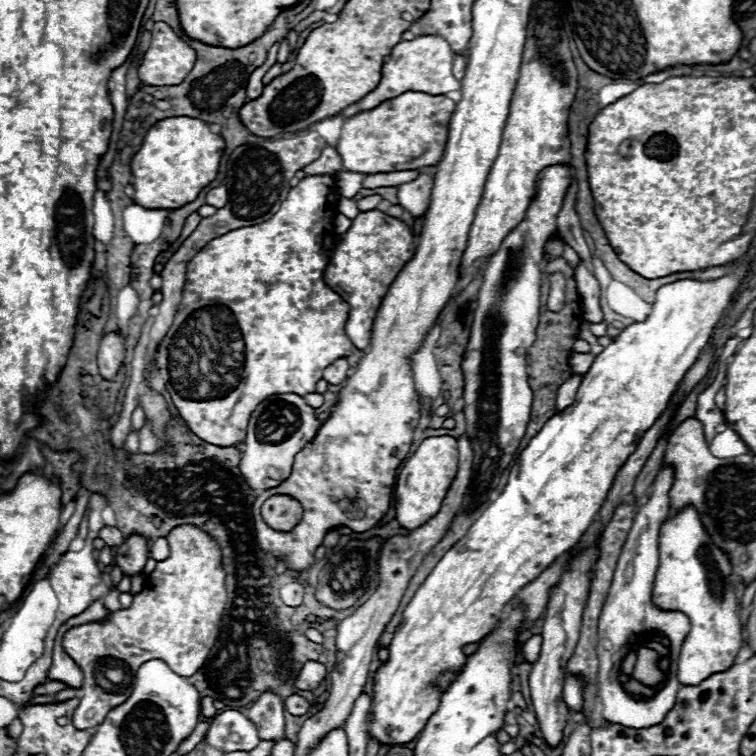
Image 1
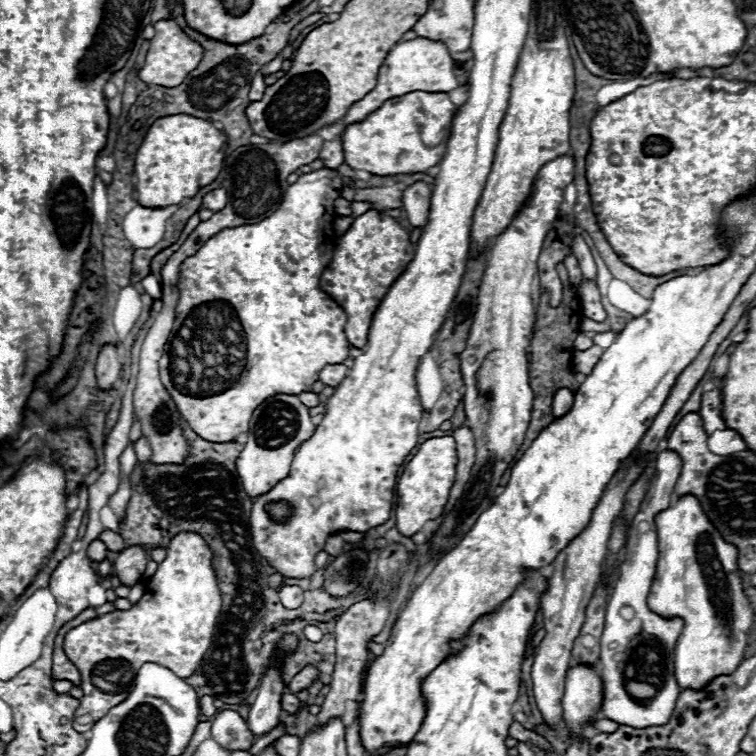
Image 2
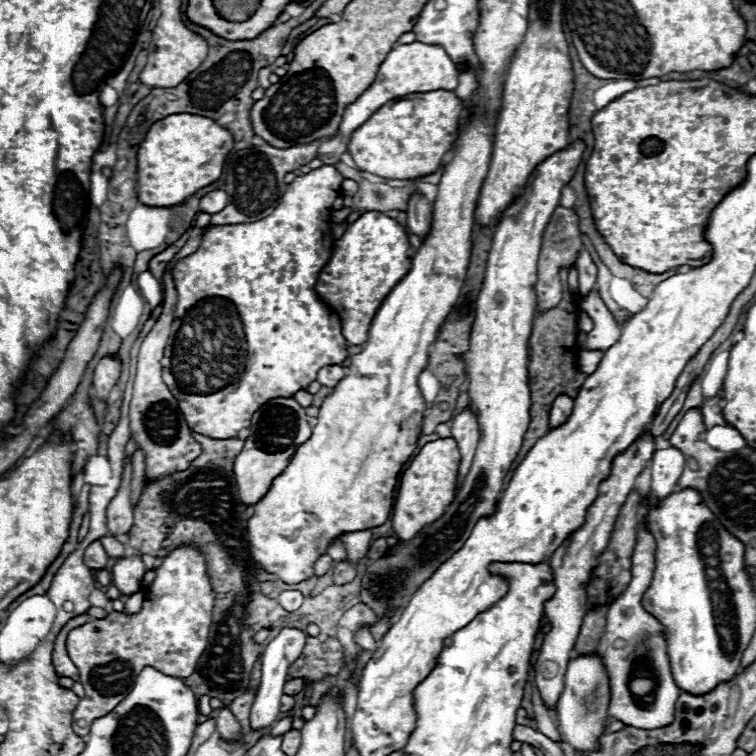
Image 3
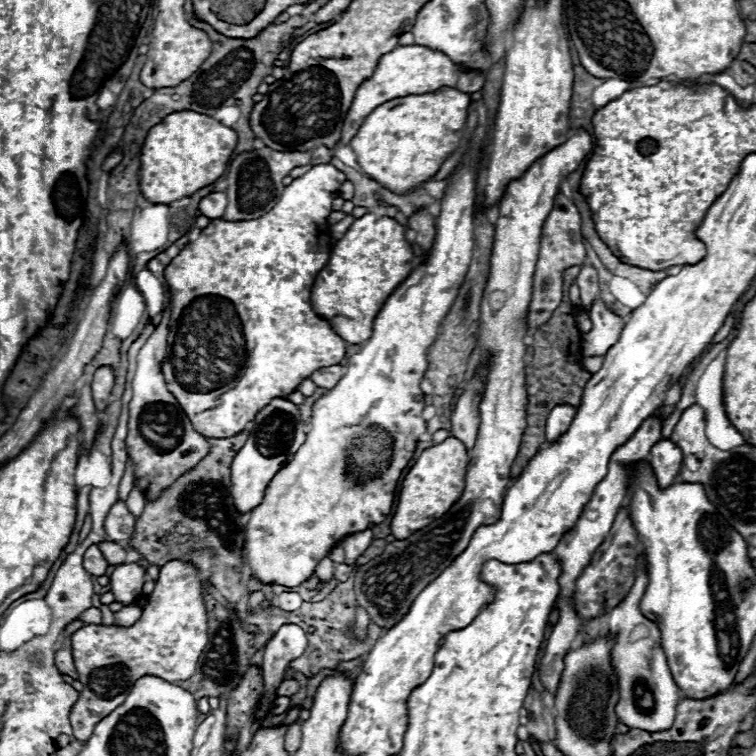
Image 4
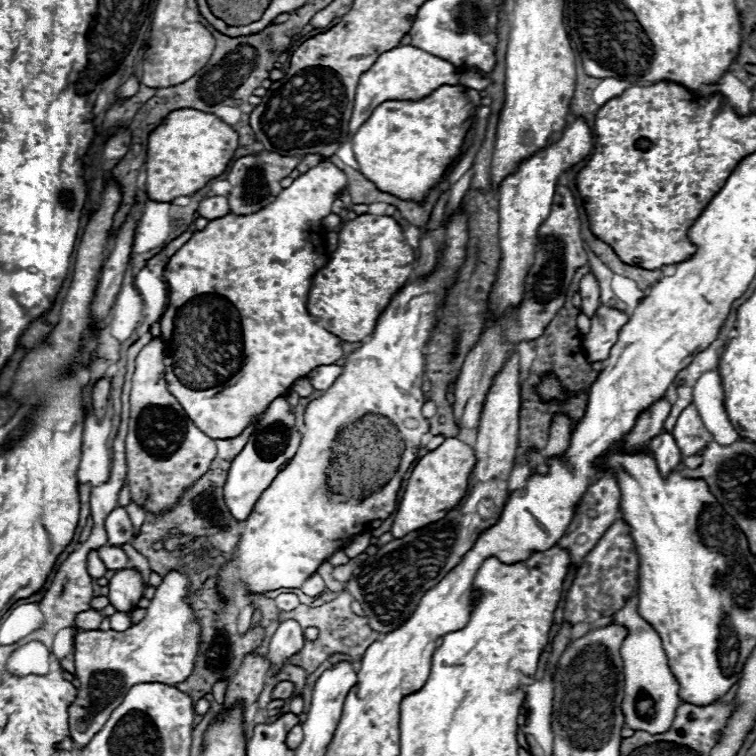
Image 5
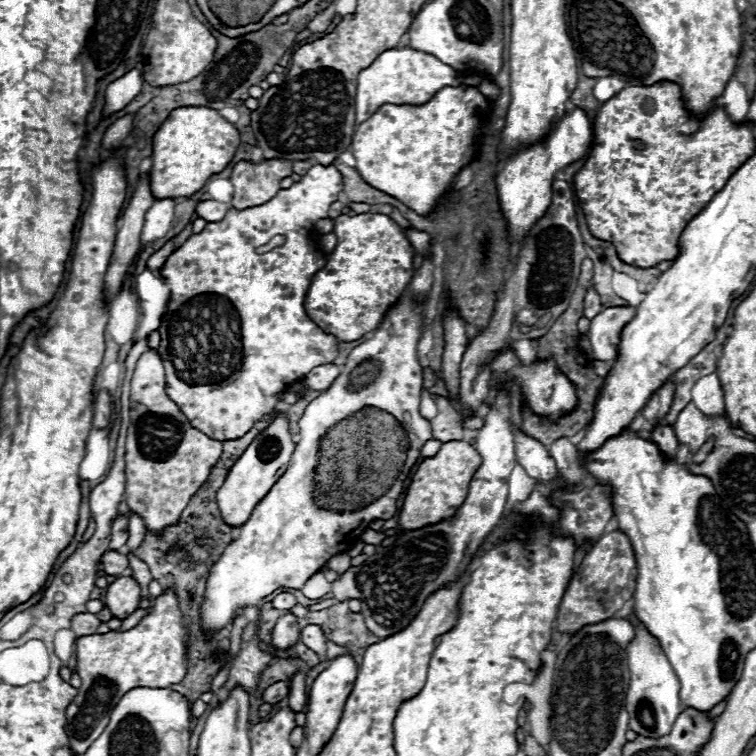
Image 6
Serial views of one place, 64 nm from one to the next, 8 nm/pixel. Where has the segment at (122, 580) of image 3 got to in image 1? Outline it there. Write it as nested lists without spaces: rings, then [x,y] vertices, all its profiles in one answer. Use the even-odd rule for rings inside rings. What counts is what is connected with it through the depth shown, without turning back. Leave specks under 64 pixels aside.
[[[134,534],[122,546],[116,548],[114,562],[116,562],[116,566],[120,566],[122,574],[132,578],[132,576],[136,576],[136,574],[140,574],[144,570],[144,564],[146,564],[148,558],[150,558],[148,540]]]

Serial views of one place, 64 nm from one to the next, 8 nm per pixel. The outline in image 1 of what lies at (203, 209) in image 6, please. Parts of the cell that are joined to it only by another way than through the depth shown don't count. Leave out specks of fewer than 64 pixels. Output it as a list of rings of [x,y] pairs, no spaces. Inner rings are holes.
[[[218,186],[218,188],[212,188],[206,196],[206,204],[208,206],[214,206],[214,208],[224,208],[224,204],[228,202],[228,190],[224,186]]]

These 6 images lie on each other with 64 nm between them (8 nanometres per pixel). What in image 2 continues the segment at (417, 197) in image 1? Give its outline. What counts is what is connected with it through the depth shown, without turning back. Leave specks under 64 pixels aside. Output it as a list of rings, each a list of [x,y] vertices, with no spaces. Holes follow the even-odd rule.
[[[414,182],[404,190],[402,196],[404,210],[408,214],[408,222],[414,228],[424,228],[430,214],[430,190],[426,182]]]

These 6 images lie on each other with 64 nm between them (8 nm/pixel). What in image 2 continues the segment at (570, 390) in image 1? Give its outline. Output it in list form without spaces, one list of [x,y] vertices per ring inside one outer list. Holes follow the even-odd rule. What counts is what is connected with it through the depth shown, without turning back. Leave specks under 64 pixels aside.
[[[562,388],[560,392],[556,392],[554,402],[552,402],[552,414],[554,414],[554,418],[564,416],[572,408],[572,402],[574,402],[574,394],[568,388]]]

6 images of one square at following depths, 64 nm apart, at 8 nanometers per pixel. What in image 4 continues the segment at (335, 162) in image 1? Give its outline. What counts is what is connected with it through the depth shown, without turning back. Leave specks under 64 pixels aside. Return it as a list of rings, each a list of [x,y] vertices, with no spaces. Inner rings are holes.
[[[418,44],[396,46],[392,52],[388,52],[380,58],[374,74],[368,80],[364,80],[364,84],[360,84],[360,88],[356,90],[354,102],[348,110],[346,120],[344,120],[340,142],[348,144],[354,138],[354,134],[358,132],[360,124],[368,118],[368,114],[376,106],[384,104],[388,100],[394,100],[394,98],[404,98],[404,96],[412,96],[412,94],[428,94],[428,92],[434,92],[442,86],[454,88],[458,82],[458,76],[460,76],[460,68],[442,52],[436,52],[436,50],[418,46]],[[320,146],[320,148],[316,148],[316,150],[312,152],[310,164],[312,164],[312,166],[316,166],[316,164],[326,164],[326,162],[330,162],[330,158],[332,158],[332,150]]]

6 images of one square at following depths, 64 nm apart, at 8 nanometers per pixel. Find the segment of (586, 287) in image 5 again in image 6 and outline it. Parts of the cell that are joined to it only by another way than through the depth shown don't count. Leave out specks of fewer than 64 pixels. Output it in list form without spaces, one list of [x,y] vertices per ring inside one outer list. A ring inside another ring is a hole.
[[[588,288],[586,296],[584,296],[584,316],[586,316],[588,320],[592,320],[600,310],[602,310],[600,296],[596,294],[596,290],[594,290],[594,288]]]

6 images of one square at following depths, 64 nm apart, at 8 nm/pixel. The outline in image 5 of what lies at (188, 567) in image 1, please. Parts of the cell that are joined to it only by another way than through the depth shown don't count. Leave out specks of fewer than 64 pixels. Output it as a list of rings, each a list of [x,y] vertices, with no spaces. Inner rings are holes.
[[[170,572],[162,584],[156,588],[156,594],[146,608],[146,616],[124,632],[116,630],[90,630],[78,632],[74,638],[74,660],[76,676],[82,682],[78,688],[76,700],[68,708],[70,738],[82,750],[96,732],[106,724],[106,720],[92,720],[92,708],[100,716],[110,716],[112,710],[124,700],[126,692],[134,684],[150,682],[156,674],[158,654],[158,682],[160,684],[178,684],[184,682],[194,668],[194,658],[200,642],[200,624],[194,618],[186,598],[188,580],[178,572]]]

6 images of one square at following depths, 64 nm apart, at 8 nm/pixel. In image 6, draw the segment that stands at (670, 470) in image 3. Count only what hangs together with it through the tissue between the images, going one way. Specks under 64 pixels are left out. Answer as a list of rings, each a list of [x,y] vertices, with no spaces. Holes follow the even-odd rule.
[[[664,420],[654,428],[654,432],[652,432],[650,440],[652,440],[652,442],[656,442],[656,444],[660,446],[660,450],[662,450],[666,456],[670,456],[670,458],[674,458],[674,456],[676,456],[678,438],[676,438],[676,434],[674,434],[674,428],[672,428],[670,424],[666,424]]]

